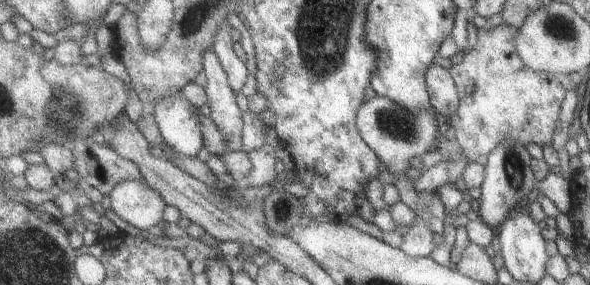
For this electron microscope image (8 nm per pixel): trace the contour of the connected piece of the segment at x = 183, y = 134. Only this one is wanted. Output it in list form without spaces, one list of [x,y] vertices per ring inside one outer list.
[[[181,94],[157,101],[155,116],[166,142],[180,155],[197,157],[206,144],[204,126],[208,122],[192,101]]]

